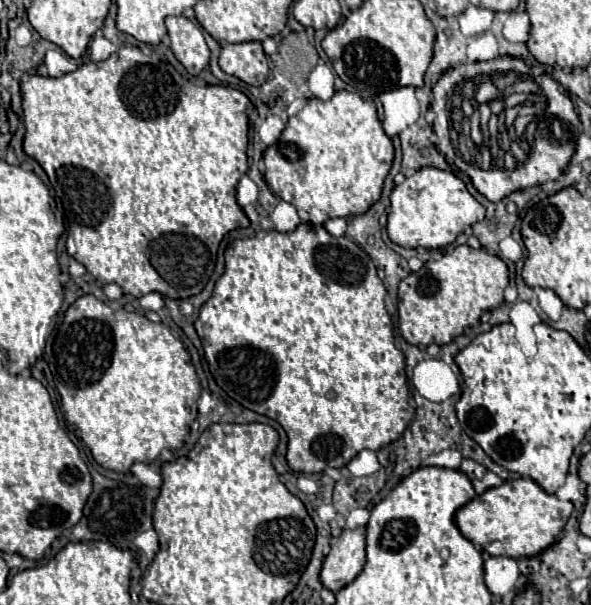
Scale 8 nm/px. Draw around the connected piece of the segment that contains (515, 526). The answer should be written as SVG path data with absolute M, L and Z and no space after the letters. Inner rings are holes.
M517 478L507 480L497 488L489 488L485 494L473 498L457 512L457 526L465 538L475 546L481 546L489 556L529 558L549 548L567 524L573 512L573 504L547 494L533 480Z

